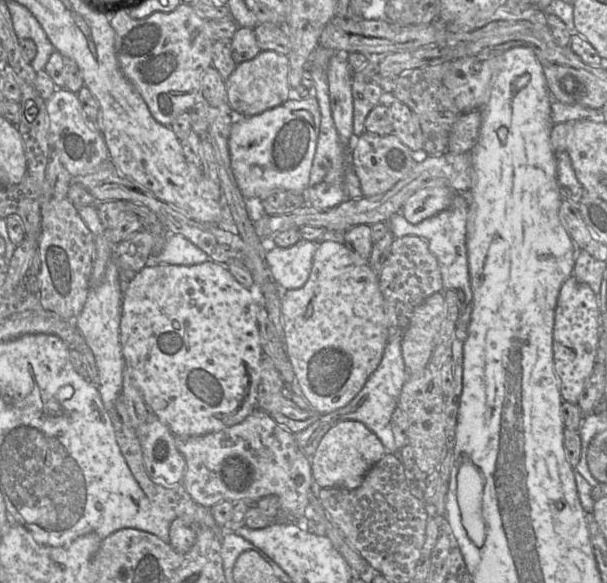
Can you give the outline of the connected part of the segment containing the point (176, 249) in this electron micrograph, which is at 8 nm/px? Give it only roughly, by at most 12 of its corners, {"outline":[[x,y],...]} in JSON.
{"outline":[[179,234],[146,266],[196,265],[210,257]]}

